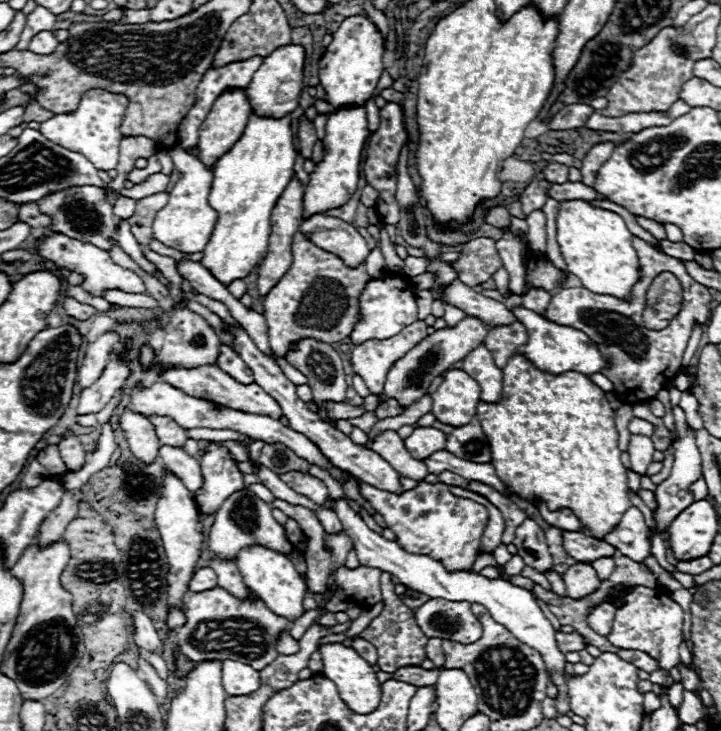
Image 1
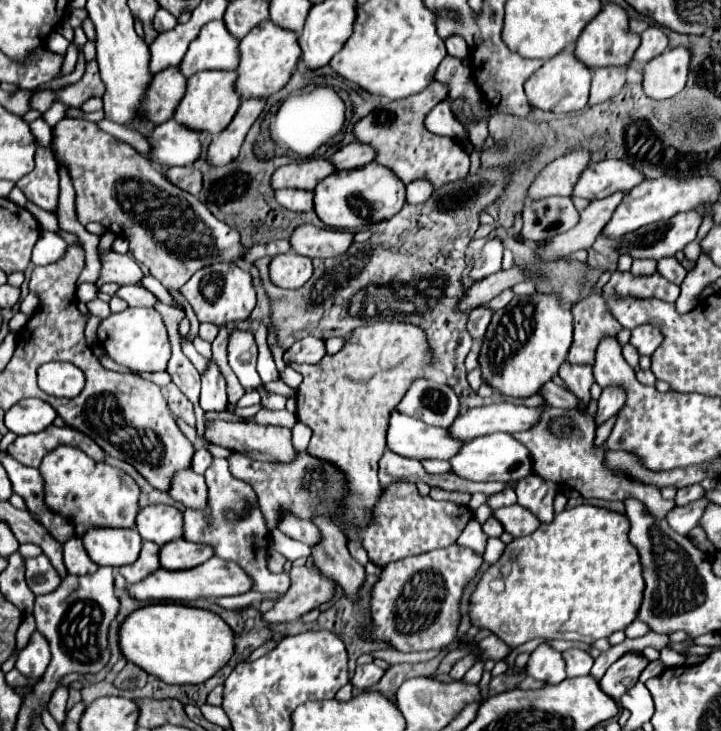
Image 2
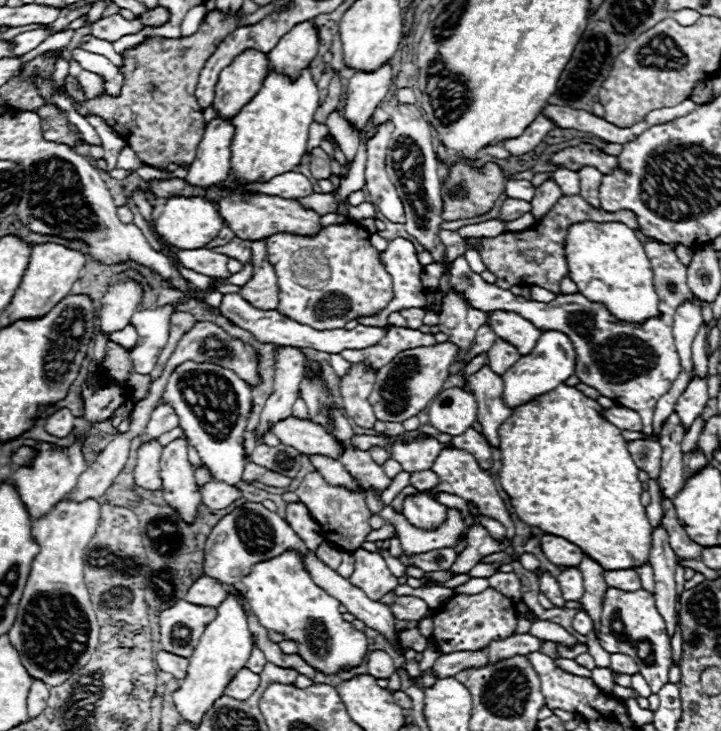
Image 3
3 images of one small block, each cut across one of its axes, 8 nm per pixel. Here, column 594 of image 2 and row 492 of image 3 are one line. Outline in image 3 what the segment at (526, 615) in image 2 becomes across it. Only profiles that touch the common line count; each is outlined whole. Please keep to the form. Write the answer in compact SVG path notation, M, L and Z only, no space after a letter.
M566 384L514 408L512 416L500 426L500 486L510 496L512 508L522 522L546 534L572 540L606 570L624 570L648 560L652 526L640 502L642 482L638 480L638 466L626 448L622 432L602 416L602 410L596 400Z

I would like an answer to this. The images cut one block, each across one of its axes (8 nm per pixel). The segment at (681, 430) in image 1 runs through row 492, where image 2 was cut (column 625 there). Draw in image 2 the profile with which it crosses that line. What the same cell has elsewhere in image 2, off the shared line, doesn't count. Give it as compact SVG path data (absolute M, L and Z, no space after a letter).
M632 652L632 654L622 656L616 664L612 664L608 668L604 678L600 680L602 690L608 696L612 696L614 700L618 700L626 690L630 690L638 682L638 678L640 678L642 670L648 666L648 662L650 660L642 652L638 652L638 654Z

